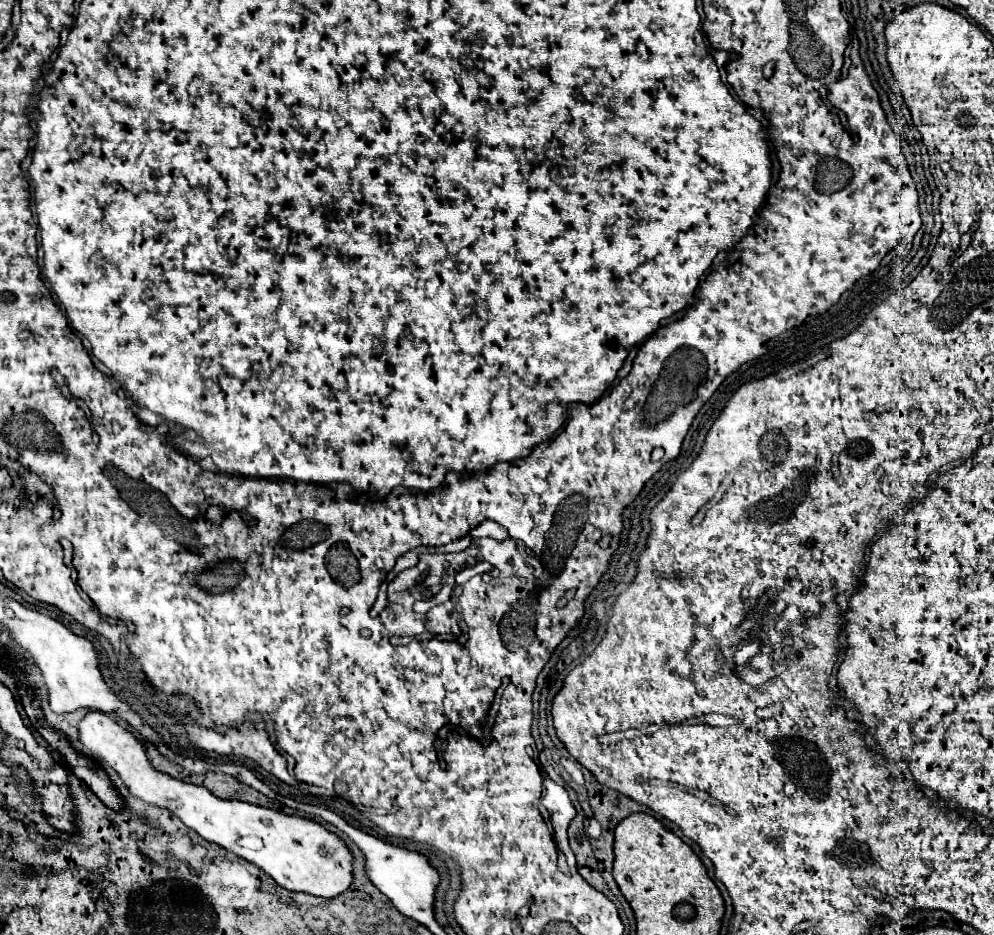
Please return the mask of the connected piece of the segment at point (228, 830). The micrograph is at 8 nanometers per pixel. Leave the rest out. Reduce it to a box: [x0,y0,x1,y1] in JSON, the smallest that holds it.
[78,711,354,899]

